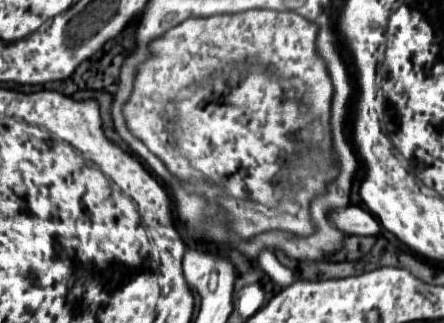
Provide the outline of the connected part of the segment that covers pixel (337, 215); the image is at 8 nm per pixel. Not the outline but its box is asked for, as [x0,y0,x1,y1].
[332,206,382,236]

